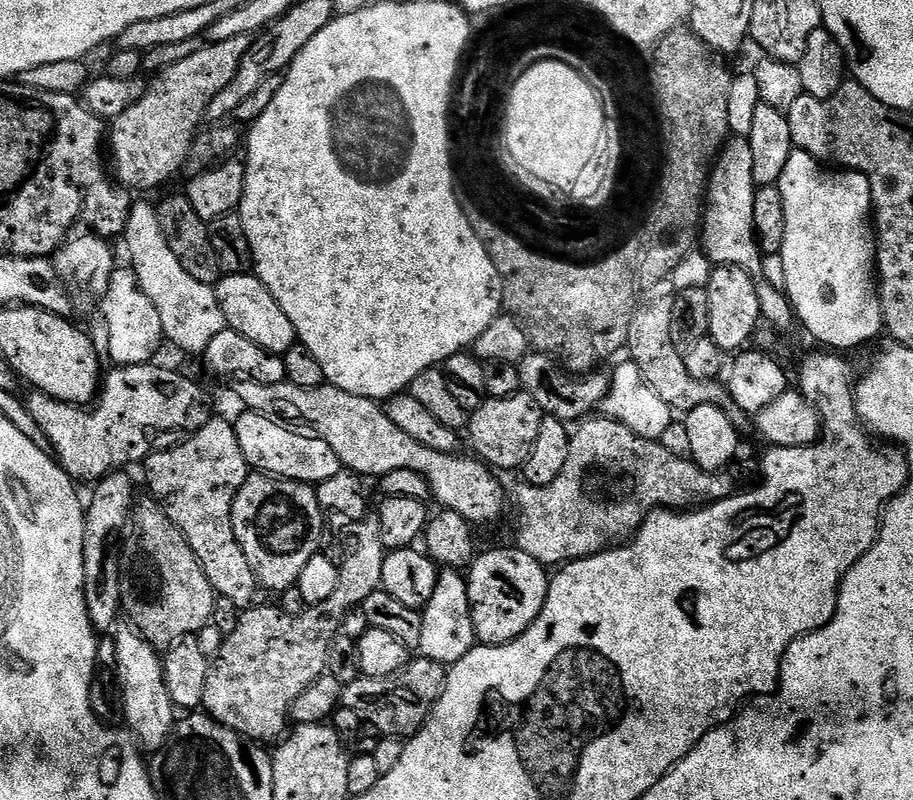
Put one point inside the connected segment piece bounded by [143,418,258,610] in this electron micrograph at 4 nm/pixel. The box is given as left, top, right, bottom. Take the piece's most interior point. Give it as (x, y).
(195, 482)

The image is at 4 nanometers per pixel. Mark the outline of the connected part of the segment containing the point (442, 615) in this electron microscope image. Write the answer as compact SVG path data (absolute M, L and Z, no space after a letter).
M446 568L439 573L434 594L430 602L422 609L422 642L419 655L445 666L458 663L471 648L477 647L476 631L470 610L468 581L463 571Z

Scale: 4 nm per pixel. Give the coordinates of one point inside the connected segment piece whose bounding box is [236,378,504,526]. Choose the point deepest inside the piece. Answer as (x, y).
(359, 430)

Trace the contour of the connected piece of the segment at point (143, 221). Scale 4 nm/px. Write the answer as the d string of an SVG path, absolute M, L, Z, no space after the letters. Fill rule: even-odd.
M133 203L122 233L123 240L128 247L128 256L132 259L130 267L136 272L137 282L158 308L164 331L163 339L184 352L204 353L206 346L210 346L210 341L222 334L226 326L222 306L218 306L215 287L190 278L190 274L182 270L182 262L174 258L174 253L166 242L166 234L162 234L156 209L151 203Z

